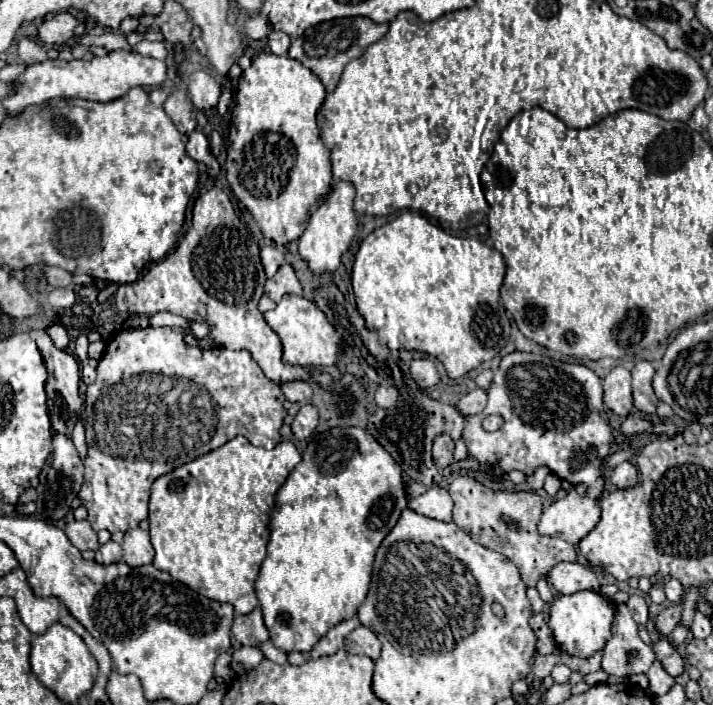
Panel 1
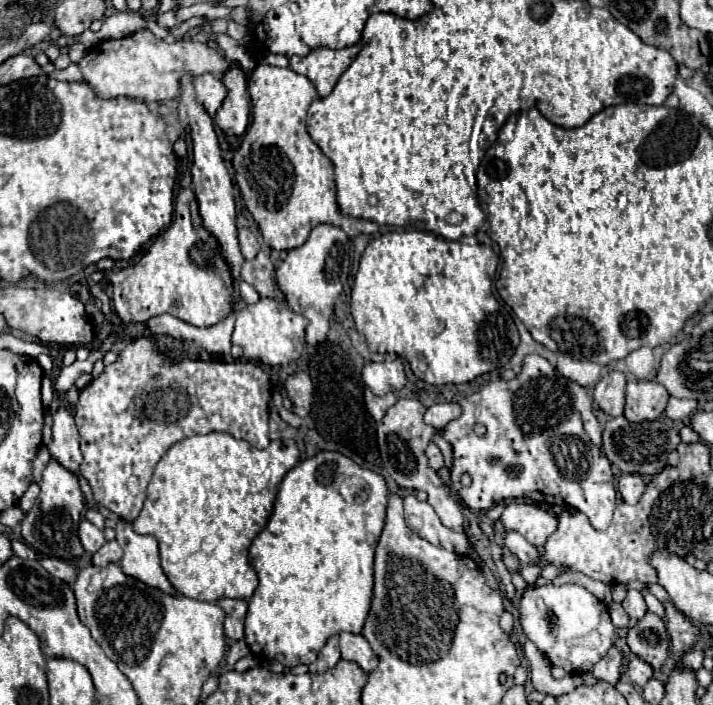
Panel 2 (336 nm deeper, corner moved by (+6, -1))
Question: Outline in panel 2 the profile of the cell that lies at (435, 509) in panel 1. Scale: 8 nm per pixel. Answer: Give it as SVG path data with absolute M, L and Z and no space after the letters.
M416 495L404 497L404 511L406 511L406 523L408 527L418 533L420 537L428 539L432 545L444 547L448 551L454 551L458 555L472 553L472 545L466 537L466 533L458 533L450 527L446 527L436 511L430 507L430 503L422 503L416 499Z

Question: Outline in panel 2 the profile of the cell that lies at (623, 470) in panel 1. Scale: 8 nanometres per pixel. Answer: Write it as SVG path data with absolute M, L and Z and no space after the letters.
M622 475L618 479L618 491L620 491L622 499L626 503L630 503L630 505L638 503L638 499L644 493L644 487L646 487L646 483L644 483L644 479L640 475Z

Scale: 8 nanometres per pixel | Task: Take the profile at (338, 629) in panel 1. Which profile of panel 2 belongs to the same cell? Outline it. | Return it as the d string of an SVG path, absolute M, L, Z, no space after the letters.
M338 635L330 637L324 649L320 651L314 663L308 666L310 673L323 674L332 669L340 661L340 649L338 649Z

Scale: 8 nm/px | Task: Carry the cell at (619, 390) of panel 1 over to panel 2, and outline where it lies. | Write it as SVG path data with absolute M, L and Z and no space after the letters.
M608 371L594 387L594 401L610 417L620 417L624 411L626 377L622 371Z

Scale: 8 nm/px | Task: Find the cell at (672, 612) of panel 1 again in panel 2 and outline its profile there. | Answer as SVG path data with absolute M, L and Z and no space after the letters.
M648 611L632 629L628 629L628 647L658 671L670 653L670 635L662 619Z

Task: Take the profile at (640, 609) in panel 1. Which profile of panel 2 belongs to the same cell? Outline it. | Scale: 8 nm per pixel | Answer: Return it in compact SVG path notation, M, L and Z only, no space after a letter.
M630 589L628 591L626 599L622 601L622 607L626 609L626 613L630 615L630 619L634 619L634 621L642 619L644 613L646 613L646 603L644 603L640 591L636 591L636 589Z

